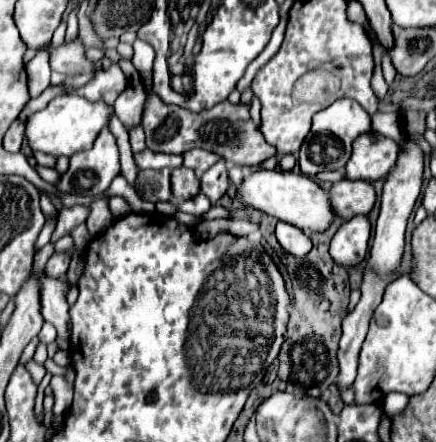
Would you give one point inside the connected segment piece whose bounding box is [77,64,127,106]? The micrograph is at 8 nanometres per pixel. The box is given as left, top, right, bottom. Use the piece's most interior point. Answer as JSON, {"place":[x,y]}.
{"place":[106,85]}

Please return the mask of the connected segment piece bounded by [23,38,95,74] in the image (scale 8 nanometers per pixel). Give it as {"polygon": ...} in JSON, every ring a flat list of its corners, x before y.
{"polygon":[[75,38,73,42,63,42,57,48,53,48,51,42,47,42,39,48,27,49,23,57,24,64,27,64,39,50,45,50,49,54,49,64,51,64,53,72,59,72,59,74,95,72,95,64,91,60,87,60,85,46,79,38]]}

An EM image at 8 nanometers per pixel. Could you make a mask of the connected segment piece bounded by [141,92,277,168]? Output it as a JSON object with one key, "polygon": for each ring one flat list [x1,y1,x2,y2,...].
{"polygon":[[151,92,145,100,141,126,147,136,147,148,153,152,183,154,191,148,205,146,205,150,215,152,225,162,235,162,243,168,261,166,263,160,277,154,277,148,265,142,265,136,251,120,249,104,243,102,231,104,227,100,219,102,209,110,201,110,201,114,193,114,191,110,181,110,181,106,165,106,165,102,161,102,161,98,157,98,155,92]]}

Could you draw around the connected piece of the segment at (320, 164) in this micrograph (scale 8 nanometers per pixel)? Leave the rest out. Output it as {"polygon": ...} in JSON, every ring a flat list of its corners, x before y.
{"polygon":[[339,98,325,110,317,112,313,116,313,126,309,136,305,138,301,150,299,150,299,166,305,176,315,176,325,170,339,170,343,168,351,158,351,144,357,136,369,132,371,120,369,114,361,108,359,102,353,102,351,98]]}

